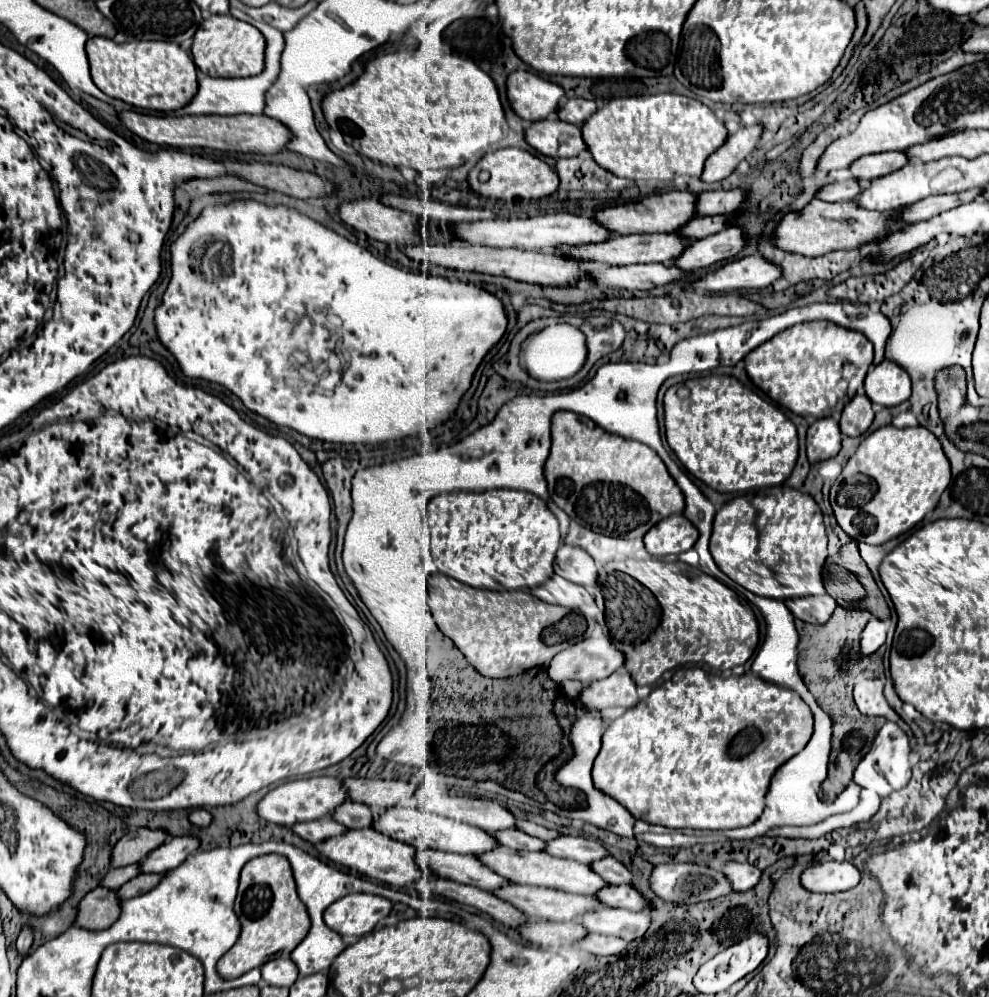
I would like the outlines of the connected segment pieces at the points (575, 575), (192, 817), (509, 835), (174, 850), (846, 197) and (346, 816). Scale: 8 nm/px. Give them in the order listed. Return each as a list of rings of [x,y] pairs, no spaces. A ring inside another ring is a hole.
[[[573,545],[559,547],[555,557],[555,573],[583,587],[595,585],[597,581],[597,567],[593,557],[585,549]]]
[[[195,809],[189,813],[189,823],[197,825],[197,827],[207,827],[211,823],[211,813],[205,809]]]
[[[505,829],[505,831],[489,831],[489,835],[499,843],[499,845],[505,845],[505,847],[511,847],[511,849],[527,849],[527,851],[541,851],[541,847],[545,847],[545,841],[537,839],[537,837],[531,837],[523,831],[517,831],[517,829]]]
[[[173,837],[153,849],[139,865],[139,873],[167,873],[185,861],[185,855],[199,849],[195,837]]]
[[[845,179],[845,181],[833,181],[823,185],[815,197],[827,203],[843,203],[843,201],[853,201],[861,191],[863,189],[855,179]]]
[[[345,801],[333,811],[331,817],[347,829],[363,829],[363,827],[369,827],[369,823],[373,823],[373,815],[375,813],[363,803]]]

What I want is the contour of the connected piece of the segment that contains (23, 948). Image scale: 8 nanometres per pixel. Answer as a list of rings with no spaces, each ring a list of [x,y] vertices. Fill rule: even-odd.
[[[23,925],[21,927],[21,933],[17,937],[17,951],[21,955],[25,955],[29,951],[31,943],[33,943],[33,929],[31,929],[31,925]]]

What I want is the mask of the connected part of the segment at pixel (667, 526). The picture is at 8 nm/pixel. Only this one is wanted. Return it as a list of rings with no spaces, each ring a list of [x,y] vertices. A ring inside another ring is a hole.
[[[671,515],[653,525],[645,535],[645,547],[653,557],[679,555],[689,551],[699,537],[699,531],[683,515]]]

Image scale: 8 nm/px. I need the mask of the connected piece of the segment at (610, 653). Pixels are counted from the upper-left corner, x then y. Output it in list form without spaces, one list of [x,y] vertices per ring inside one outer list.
[[[589,637],[559,651],[547,667],[549,677],[561,685],[567,679],[581,683],[605,679],[623,667],[623,653],[607,637]]]

